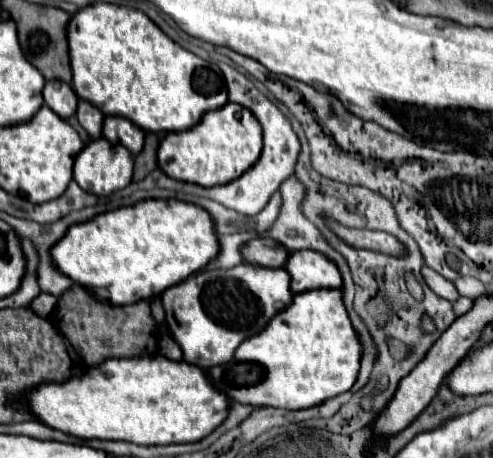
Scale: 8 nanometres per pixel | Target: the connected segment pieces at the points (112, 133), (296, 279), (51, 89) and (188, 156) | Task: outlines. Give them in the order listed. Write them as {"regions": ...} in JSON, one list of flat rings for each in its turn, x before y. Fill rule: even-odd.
{"regions":[[[106,117,102,135,112,145,124,145,132,155,138,155,144,143,144,131,122,117]],[[316,251,290,253,284,269,290,275,292,293,302,293,308,289,340,289,342,285,336,265]],[[58,79,48,81,44,87,44,103,62,119,68,119,76,113,78,97,68,83,60,83]],[[226,103,216,111,204,113,204,119,188,131,168,133,160,141,158,167,172,179,194,183,200,187,226,185,250,169,262,151,262,129,252,113,234,103]]]}

